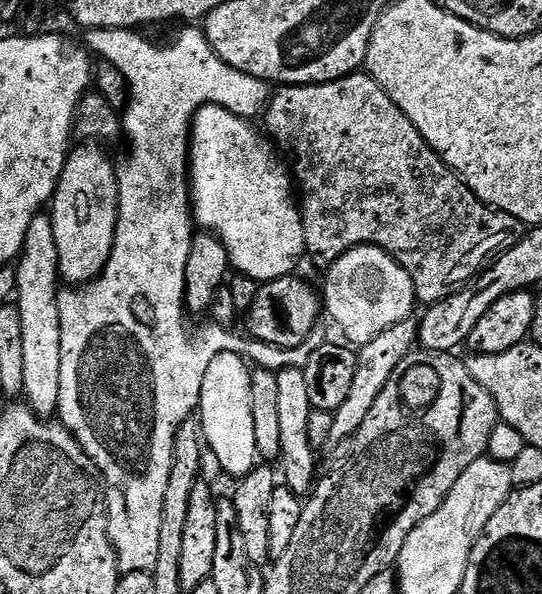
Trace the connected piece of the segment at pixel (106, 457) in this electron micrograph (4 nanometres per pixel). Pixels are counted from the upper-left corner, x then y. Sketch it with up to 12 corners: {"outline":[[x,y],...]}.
{"outline":[[90,30],[129,83],[109,264],[59,301],[57,415],[152,572],[218,351],[185,324],[200,107],[270,84],[204,30]]}

